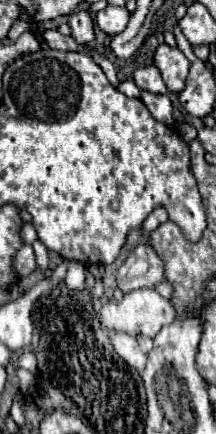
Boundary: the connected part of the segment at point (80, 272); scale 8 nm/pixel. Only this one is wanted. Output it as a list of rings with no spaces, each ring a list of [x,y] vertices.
[[[68,261],[68,273],[66,273],[66,287],[68,289],[82,289],[86,279],[86,267],[78,261]]]

